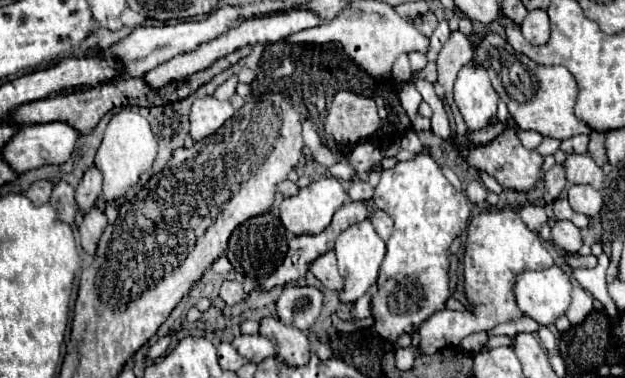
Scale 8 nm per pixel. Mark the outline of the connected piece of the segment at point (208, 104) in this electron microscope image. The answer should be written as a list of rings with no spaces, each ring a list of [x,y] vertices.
[[[215,97],[197,99],[191,107],[191,137],[195,141],[215,133],[227,119],[235,115],[231,101],[219,101]]]

